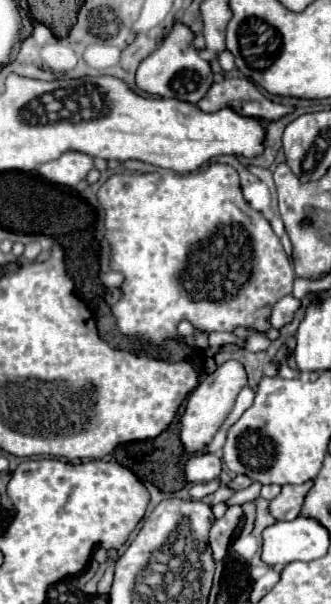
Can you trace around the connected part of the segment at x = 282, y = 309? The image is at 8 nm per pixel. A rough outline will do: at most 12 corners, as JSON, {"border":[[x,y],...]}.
{"border":[[283,297],[271,307],[271,327],[279,329],[293,319],[299,299]]}

